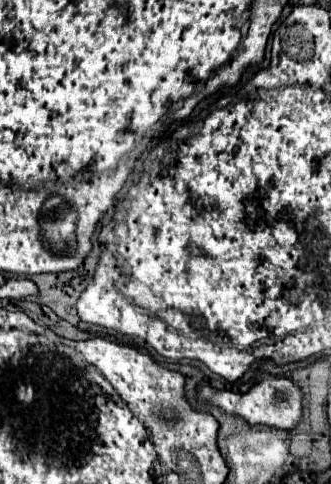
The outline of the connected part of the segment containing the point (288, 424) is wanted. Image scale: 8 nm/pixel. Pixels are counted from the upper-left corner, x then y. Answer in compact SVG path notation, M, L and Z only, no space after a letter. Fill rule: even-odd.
M265 372L259 374L259 382L247 394L221 392L221 390L213 390L211 386L201 386L201 390L199 390L201 402L211 402L229 414L239 414L249 424L267 424L267 426L277 426L283 430L295 428L297 422L301 420L301 410L303 410L301 396L303 396L303 392L297 384L293 384L291 380L287 380L283 376L271 376Z

